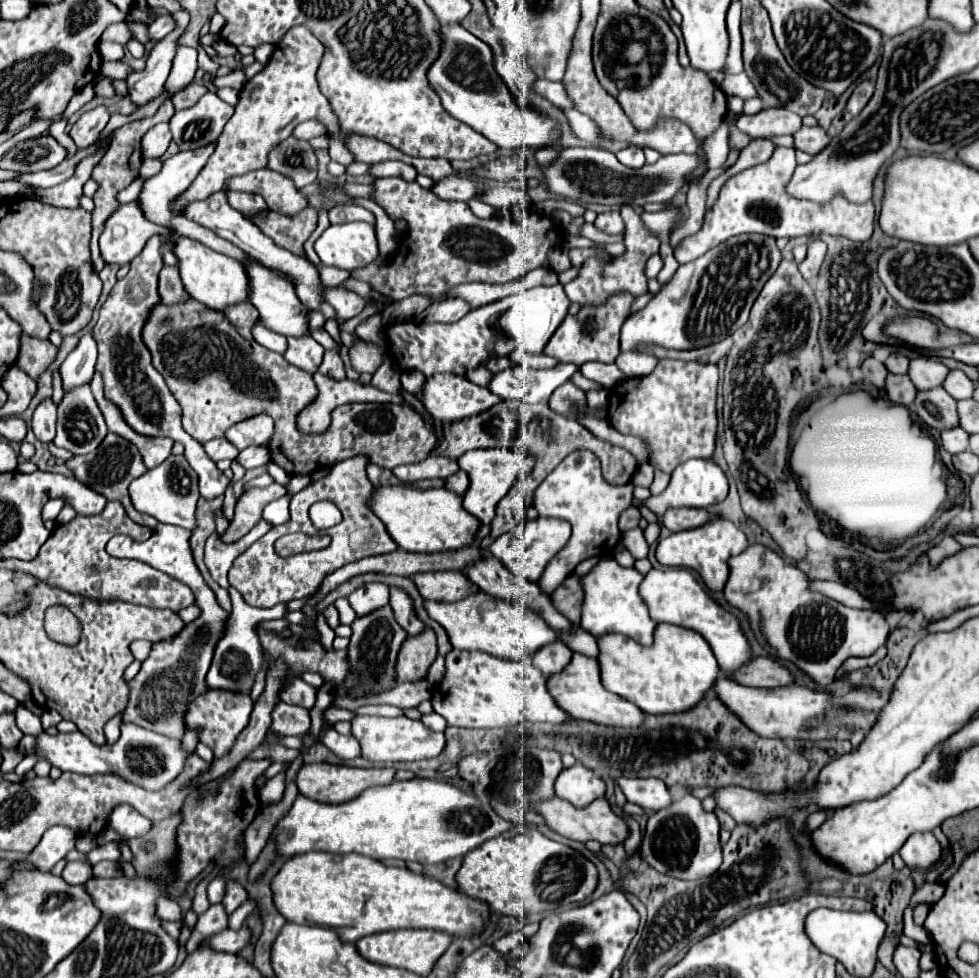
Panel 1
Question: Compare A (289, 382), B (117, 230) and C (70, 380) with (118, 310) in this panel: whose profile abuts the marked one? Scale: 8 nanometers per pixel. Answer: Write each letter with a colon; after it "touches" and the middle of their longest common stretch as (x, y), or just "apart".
A: touches (163, 377)
B: touches (160, 248)
C: touches (97, 349)

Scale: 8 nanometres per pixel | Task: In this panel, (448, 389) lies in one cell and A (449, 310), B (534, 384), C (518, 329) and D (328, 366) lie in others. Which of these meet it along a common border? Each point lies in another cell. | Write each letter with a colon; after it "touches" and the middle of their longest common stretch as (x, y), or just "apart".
A: apart
B: touches (495, 393)
C: touches (448, 373)
D: apart

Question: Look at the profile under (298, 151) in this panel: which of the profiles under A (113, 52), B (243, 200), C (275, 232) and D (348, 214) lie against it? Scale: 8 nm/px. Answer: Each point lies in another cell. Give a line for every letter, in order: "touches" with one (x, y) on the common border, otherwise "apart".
A: apart
B: apart
C: apart
D: apart

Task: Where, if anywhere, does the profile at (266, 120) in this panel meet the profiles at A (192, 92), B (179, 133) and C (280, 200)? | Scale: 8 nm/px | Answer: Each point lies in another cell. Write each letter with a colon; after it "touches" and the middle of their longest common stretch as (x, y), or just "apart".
A: apart
B: touches (225, 124)
C: touches (243, 174)

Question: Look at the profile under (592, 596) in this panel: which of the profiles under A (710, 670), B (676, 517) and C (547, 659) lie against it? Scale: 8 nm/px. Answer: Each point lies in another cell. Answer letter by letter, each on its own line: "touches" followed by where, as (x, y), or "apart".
A: touches (632, 639)
B: apart
C: apart

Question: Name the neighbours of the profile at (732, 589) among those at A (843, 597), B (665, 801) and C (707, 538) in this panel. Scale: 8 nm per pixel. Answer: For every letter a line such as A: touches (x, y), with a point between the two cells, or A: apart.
A: touches (835, 600)
B: apart
C: touches (728, 564)

